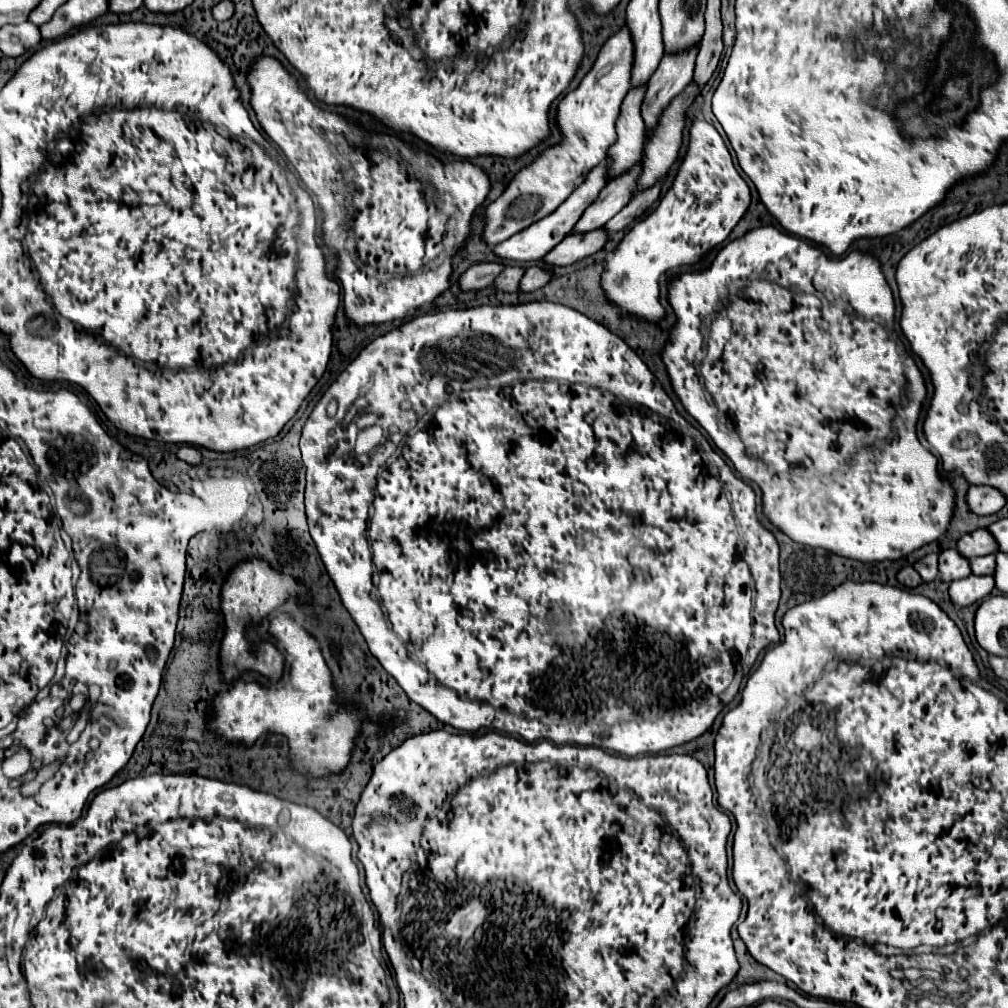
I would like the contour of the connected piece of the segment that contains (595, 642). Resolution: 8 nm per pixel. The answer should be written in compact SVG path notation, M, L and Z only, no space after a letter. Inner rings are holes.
M532 301L532 303L520 303L520 305L480 305L472 309L450 309L440 313L428 313L422 317L416 317L386 335L374 339L370 345L366 345L360 355L338 375L338 379L328 387L324 397L314 407L312 415L308 417L302 439L302 461L306 465L306 515L310 523L310 535L316 543L316 549L326 565L326 571L330 579L334 581L340 599L352 619L356 621L360 633L364 635L370 653L380 661L380 665L396 679L396 683L404 689L404 693L424 707L428 713L432 713L438 721L452 725L454 729L462 729L468 733L476 733L480 729L496 729L500 733L518 735L528 743L536 743L540 739L552 741L556 745L596 745L600 749L610 749L620 755L636 757L644 753L660 753L666 749L672 749L676 745L684 745L696 737L700 737L704 731L710 729L716 715L732 701L732 697L738 691L740 681L748 675L752 663L756 661L758 653L780 641L780 633L774 623L774 615L778 609L778 601L781 597L782 576L778 569L778 541L772 531L768 531L756 515L756 493L754 489L740 477L734 475L734 471L726 465L726 461L712 451L710 443L692 427L676 409L668 393L660 387L656 387L656 377L650 373L646 363L614 333L606 331L600 323L594 323L592 319L584 317L582 313L550 303L550 301ZM330 401L338 403L338 411L334 417L328 417L326 409ZM376 411L380 413L378 423L384 427L384 451L372 451L366 459L350 459L348 451L354 447L356 441L356 419L362 413Z

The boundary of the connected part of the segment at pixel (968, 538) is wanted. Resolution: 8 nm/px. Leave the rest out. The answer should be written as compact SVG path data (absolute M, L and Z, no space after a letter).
M976 529L972 533L966 533L964 537L958 539L956 549L966 559L998 551L998 547L994 547L994 541L990 539L990 533L986 529Z

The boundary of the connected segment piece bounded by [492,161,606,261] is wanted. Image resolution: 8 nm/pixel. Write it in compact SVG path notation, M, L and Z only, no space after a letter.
M602 161L598 167L594 167L590 171L590 175L586 177L586 181L554 213L550 213L550 217L536 221L528 229L522 229L520 233L512 235L508 241L502 241L502 245L492 247L492 253L498 259L508 259L508 261L538 261L538 259L542 259L550 249L556 247L556 243L560 243L568 235L570 227L574 227L574 223L580 219L582 211L590 205L590 201L594 201L598 197L598 193L602 191L604 185L606 185L606 161Z

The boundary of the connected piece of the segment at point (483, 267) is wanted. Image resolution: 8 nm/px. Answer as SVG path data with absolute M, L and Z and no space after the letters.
M478 263L472 265L470 269L466 269L460 279L458 279L458 287L462 291L472 291L472 289L484 289L488 287L494 277L502 271L500 263Z

